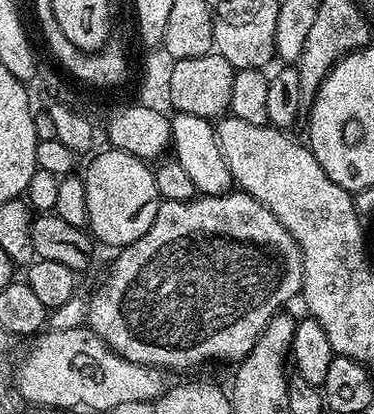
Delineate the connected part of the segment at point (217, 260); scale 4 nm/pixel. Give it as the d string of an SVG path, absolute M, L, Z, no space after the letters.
M243 191L220 193L216 197L197 195L191 201L161 201L158 215L154 215L154 223L142 239L123 246L119 250L116 262L108 273L108 278L96 289L96 294L86 301L86 325L92 329L118 355L130 359L139 365L151 365L153 369L171 371L171 369L192 369L195 365L204 365L207 361L232 361L239 363L254 347L254 343L268 325L272 316L285 308L284 304L292 296L299 294L304 288L304 272L302 271L302 255L300 245L278 223L262 201L254 199Z

